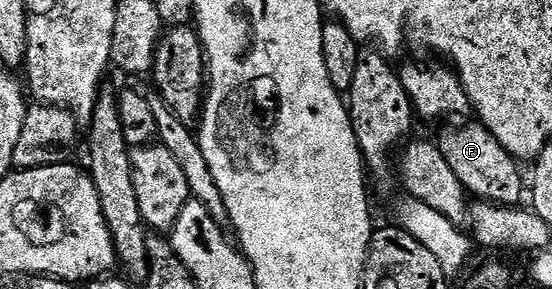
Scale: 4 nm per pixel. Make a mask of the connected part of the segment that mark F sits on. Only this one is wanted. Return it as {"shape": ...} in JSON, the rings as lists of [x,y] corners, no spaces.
{"shape":[[[472,120],[468,126],[463,124],[447,124],[437,137],[437,145],[441,156],[449,168],[453,168],[457,180],[461,180],[464,190],[472,199],[483,199],[498,206],[518,207],[523,198],[523,174],[519,171],[520,163],[508,154],[505,148],[485,128],[482,122]]]}

